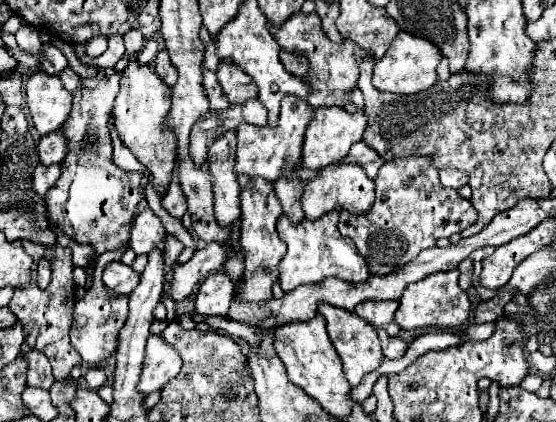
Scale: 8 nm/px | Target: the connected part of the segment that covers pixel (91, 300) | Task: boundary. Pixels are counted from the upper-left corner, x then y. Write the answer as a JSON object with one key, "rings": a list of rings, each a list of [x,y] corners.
{"rings":[[[113,250],[113,252],[105,252],[99,256],[99,260],[95,262],[95,272],[93,272],[93,284],[91,288],[85,290],[85,296],[81,300],[77,300],[75,304],[75,314],[73,314],[73,326],[71,326],[71,342],[73,348],[81,354],[81,358],[91,364],[97,366],[101,364],[105,358],[109,358],[115,352],[117,346],[117,336],[119,330],[125,324],[127,318],[127,310],[129,310],[129,300],[125,294],[117,294],[111,292],[103,282],[101,282],[101,274],[105,270],[105,266],[113,260],[121,260],[125,250]]]}

